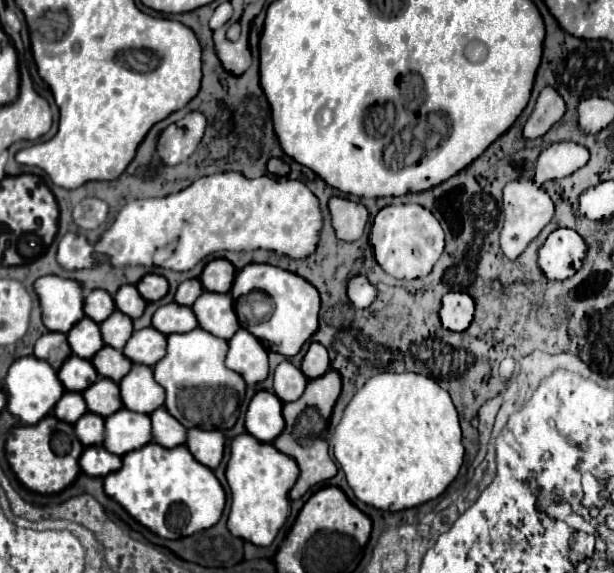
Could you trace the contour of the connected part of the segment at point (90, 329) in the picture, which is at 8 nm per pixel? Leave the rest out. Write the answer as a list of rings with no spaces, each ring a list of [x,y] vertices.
[[[83,317],[69,333],[67,333],[67,339],[71,343],[71,349],[75,355],[83,357],[83,359],[91,359],[105,343],[101,339],[101,331],[99,331],[99,325],[89,319],[89,317]]]

